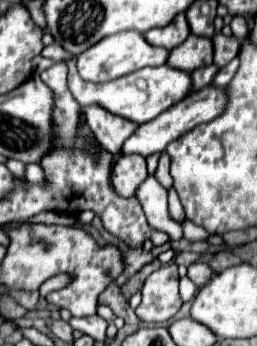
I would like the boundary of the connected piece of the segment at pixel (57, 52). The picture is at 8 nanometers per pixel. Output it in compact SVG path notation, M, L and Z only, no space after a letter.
M57 43L43 47L41 55L43 55L43 57L49 57L49 59L53 59L53 61L61 61L61 59L67 59L67 57L69 57L69 55L63 51L63 47L57 47Z

